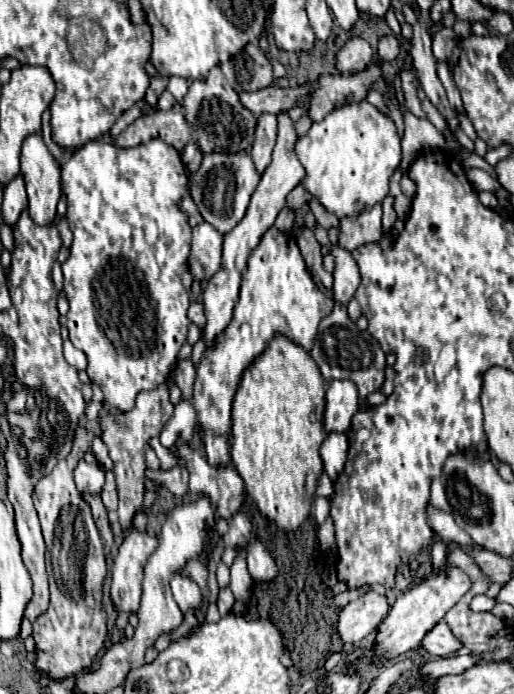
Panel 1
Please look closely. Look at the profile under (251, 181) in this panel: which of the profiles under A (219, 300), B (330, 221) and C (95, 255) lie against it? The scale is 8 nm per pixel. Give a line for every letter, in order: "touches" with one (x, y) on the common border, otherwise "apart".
A: touches (246, 209)
B: apart
C: touches (187, 171)

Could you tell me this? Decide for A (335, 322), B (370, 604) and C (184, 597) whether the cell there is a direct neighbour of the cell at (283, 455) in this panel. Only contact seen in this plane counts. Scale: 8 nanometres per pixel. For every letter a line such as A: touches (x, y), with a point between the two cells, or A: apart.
A: touches (318, 366)
B: apart
C: apart

